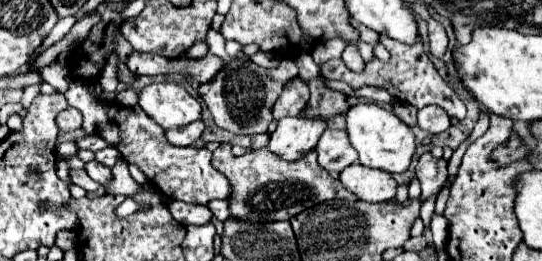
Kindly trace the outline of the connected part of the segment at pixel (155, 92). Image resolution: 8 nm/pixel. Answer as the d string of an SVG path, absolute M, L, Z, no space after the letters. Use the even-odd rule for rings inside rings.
M152 83L140 91L138 105L162 129L186 127L202 119L200 103L176 83Z

